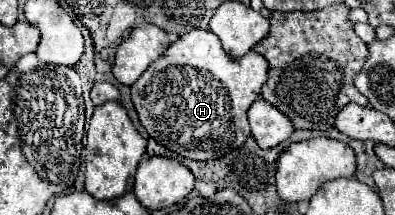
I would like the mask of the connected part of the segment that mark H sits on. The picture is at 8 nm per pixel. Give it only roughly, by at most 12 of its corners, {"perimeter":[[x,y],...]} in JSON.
{"perimeter":[[211,30],[173,42],[131,86],[161,146],[213,160],[251,134],[269,64]]}

